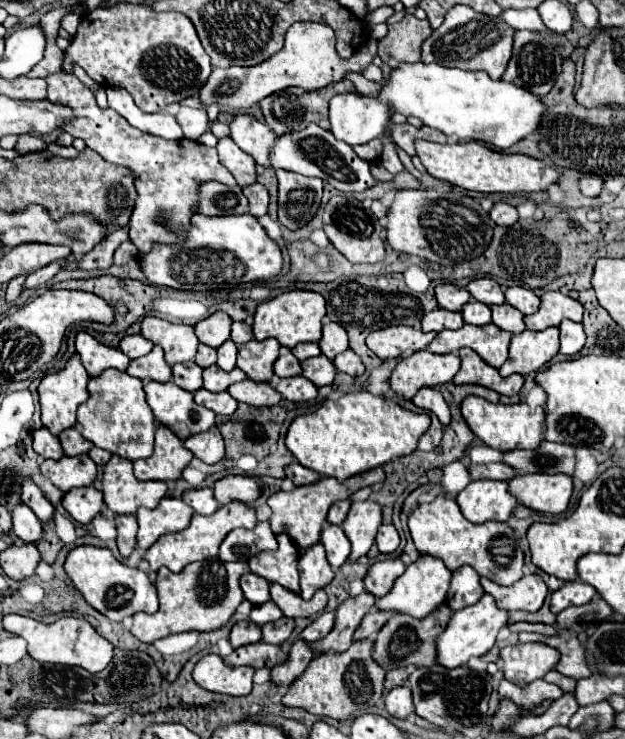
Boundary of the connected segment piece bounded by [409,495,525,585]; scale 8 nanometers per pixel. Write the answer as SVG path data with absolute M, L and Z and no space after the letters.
M437 495L431 503L417 505L409 517L409 531L419 553L441 557L451 571L459 569L461 565L471 565L481 577L497 579L501 585L521 579L525 555L521 549L517 549L517 535L509 523L471 523L459 511L457 501L447 495Z

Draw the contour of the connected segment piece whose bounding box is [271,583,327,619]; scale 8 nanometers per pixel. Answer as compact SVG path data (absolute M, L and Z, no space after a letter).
M271 583L271 601L283 611L285 617L311 617L317 611L321 611L327 605L327 595L323 589L319 589L309 601L301 599L299 593L293 593L277 583Z

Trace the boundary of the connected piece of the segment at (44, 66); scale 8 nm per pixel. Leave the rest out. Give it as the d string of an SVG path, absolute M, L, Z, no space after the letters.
M49 29L49 31L47 31L47 49L45 49L45 57L43 57L43 61L39 61L39 63L27 73L29 77L45 77L45 75L49 75L49 73L61 71L63 55L61 55L61 49L55 45L57 33L59 33L59 29Z

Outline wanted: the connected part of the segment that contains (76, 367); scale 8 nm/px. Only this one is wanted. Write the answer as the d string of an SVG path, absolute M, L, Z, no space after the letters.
M73 353L65 367L57 373L47 373L39 383L39 403L41 403L41 421L43 425L53 433L59 435L63 429L73 427L77 423L75 413L77 407L89 397L87 395L87 381L89 375L85 375L85 367L81 365L79 353Z

